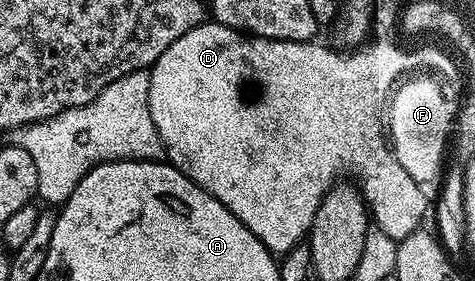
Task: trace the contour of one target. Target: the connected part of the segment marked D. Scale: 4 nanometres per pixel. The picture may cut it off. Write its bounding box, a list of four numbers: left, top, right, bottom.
[149,22,446,254]

